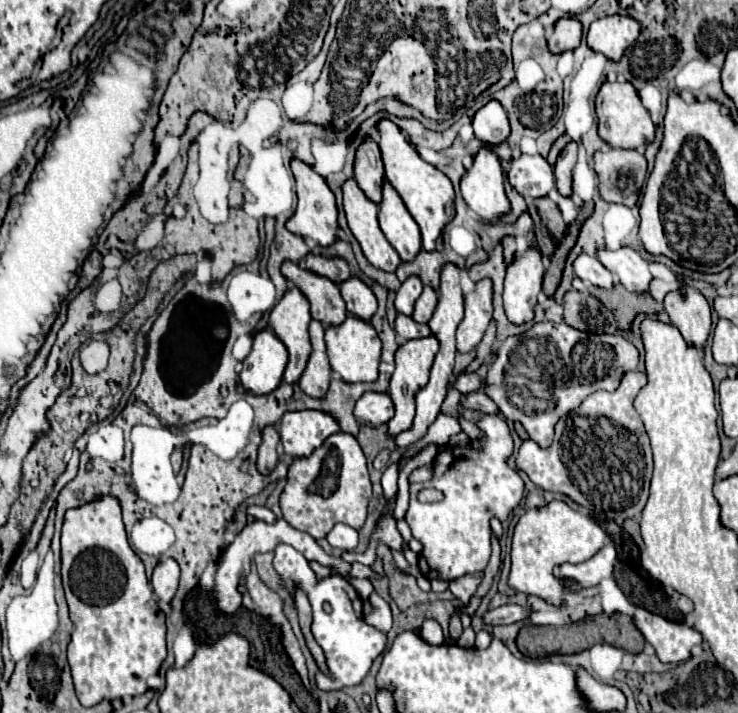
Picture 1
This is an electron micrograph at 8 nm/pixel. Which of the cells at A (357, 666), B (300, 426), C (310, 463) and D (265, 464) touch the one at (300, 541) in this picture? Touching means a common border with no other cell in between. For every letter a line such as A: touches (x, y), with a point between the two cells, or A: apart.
A: touches (293, 548)
B: apart
C: touches (298, 528)
D: apart

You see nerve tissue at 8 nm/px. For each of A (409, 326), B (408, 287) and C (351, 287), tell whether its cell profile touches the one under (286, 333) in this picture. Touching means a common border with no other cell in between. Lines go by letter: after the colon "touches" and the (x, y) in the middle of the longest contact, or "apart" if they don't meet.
A: apart
B: apart
C: apart

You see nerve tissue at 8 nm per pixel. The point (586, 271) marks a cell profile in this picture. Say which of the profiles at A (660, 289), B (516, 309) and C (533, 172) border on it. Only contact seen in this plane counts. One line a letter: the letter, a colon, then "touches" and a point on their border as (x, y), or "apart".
A: apart
B: apart
C: apart

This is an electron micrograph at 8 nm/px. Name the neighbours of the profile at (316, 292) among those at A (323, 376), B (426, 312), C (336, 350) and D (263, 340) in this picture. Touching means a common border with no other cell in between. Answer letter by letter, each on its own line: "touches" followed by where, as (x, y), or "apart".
A: touches (319, 320)
B: apart
C: touches (337, 324)
D: apart

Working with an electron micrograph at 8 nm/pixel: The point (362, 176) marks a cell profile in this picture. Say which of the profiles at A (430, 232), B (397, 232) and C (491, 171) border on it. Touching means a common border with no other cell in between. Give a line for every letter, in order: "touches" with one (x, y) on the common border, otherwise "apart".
A: touches (381, 157)
B: touches (380, 191)
C: apart

